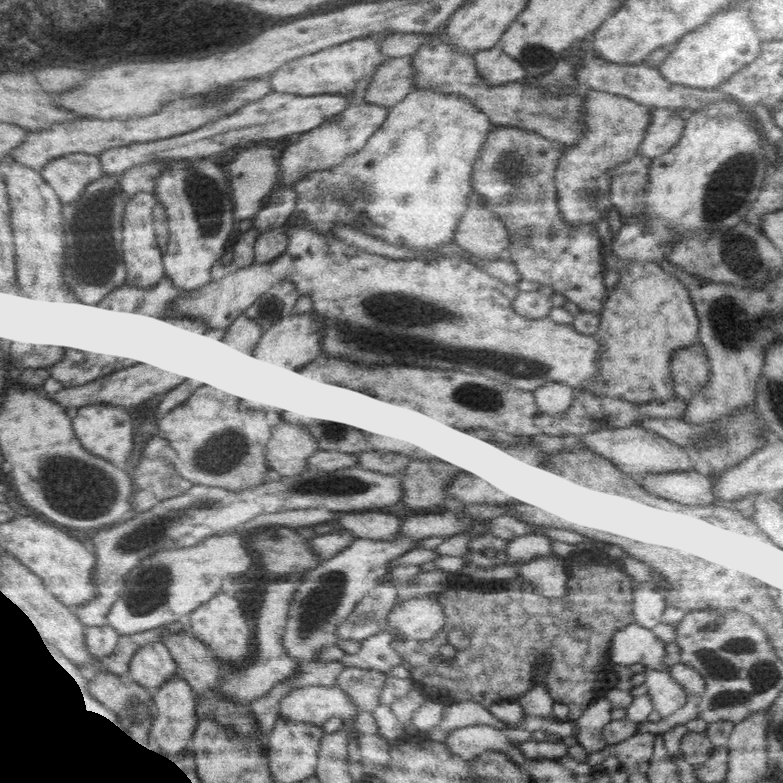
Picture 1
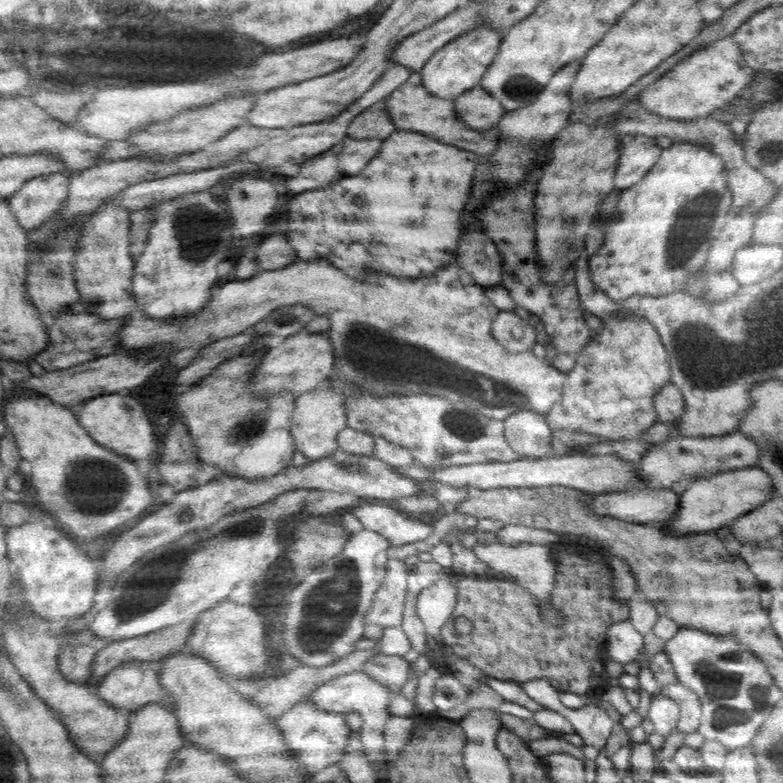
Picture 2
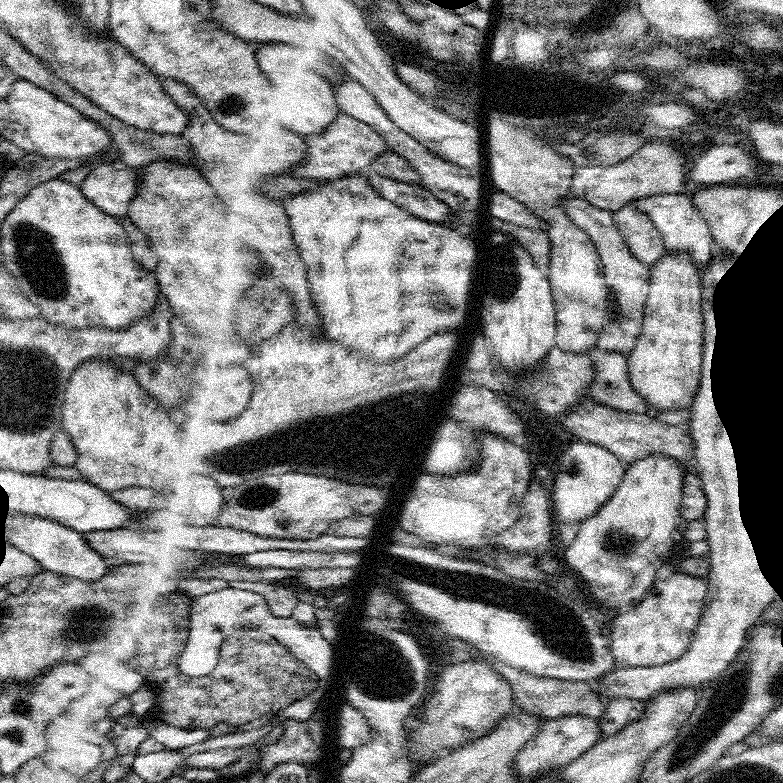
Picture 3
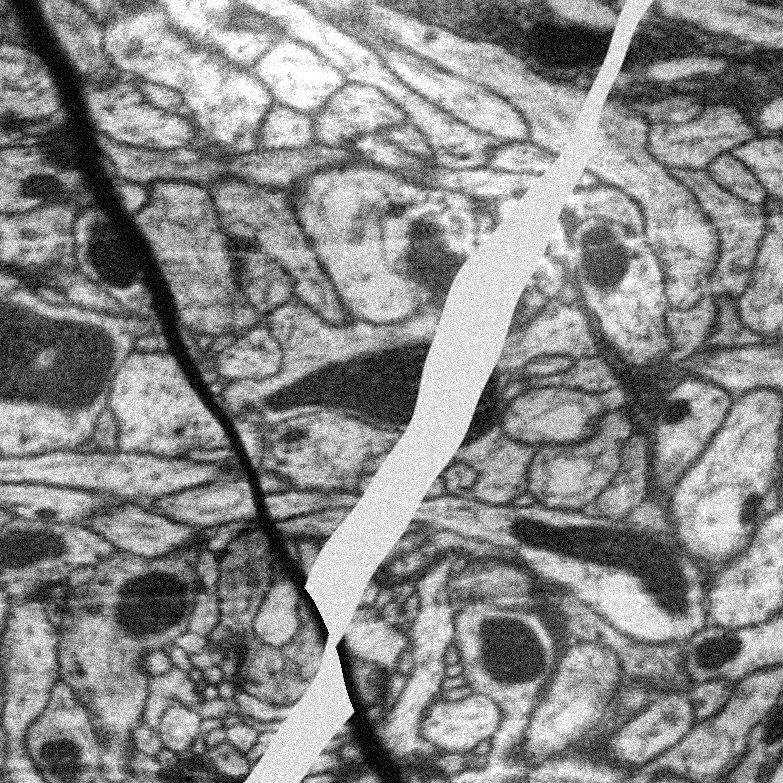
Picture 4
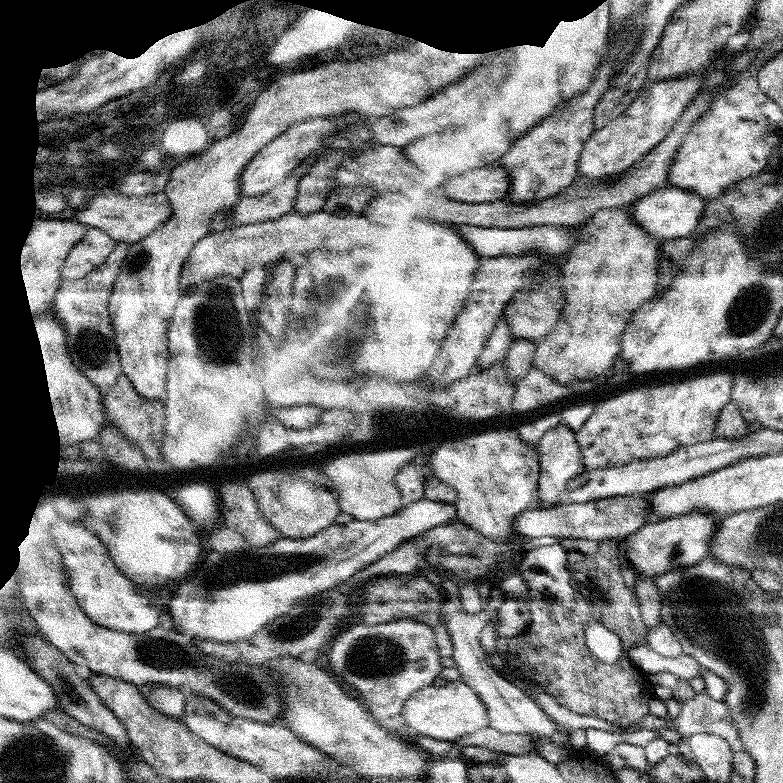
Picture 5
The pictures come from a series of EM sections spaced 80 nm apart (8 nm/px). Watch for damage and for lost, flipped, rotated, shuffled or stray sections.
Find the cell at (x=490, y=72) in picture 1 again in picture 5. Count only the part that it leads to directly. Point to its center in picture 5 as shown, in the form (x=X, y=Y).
(x=488, y=185)

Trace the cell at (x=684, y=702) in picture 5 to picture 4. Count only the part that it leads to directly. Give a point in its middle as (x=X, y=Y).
(x=178, y=690)

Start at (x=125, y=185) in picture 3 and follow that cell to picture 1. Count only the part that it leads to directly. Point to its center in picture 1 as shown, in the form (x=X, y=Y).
(x=667, y=127)

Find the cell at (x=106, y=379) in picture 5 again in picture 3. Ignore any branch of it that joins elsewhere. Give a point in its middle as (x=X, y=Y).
(x=629, y=280)

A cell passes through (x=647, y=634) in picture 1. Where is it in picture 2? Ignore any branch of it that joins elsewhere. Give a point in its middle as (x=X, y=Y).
(x=625, y=642)

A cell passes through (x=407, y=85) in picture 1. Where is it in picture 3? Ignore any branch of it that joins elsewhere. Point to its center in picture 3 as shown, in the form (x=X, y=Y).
(x=390, y=165)

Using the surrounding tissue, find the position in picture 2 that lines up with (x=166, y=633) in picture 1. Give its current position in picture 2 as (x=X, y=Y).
(x=152, y=641)

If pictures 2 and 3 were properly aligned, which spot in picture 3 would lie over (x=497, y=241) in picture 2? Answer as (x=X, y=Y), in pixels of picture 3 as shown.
(x=253, y=287)

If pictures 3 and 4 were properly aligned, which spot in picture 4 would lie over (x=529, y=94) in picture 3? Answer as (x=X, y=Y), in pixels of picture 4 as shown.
(x=570, y=44)

